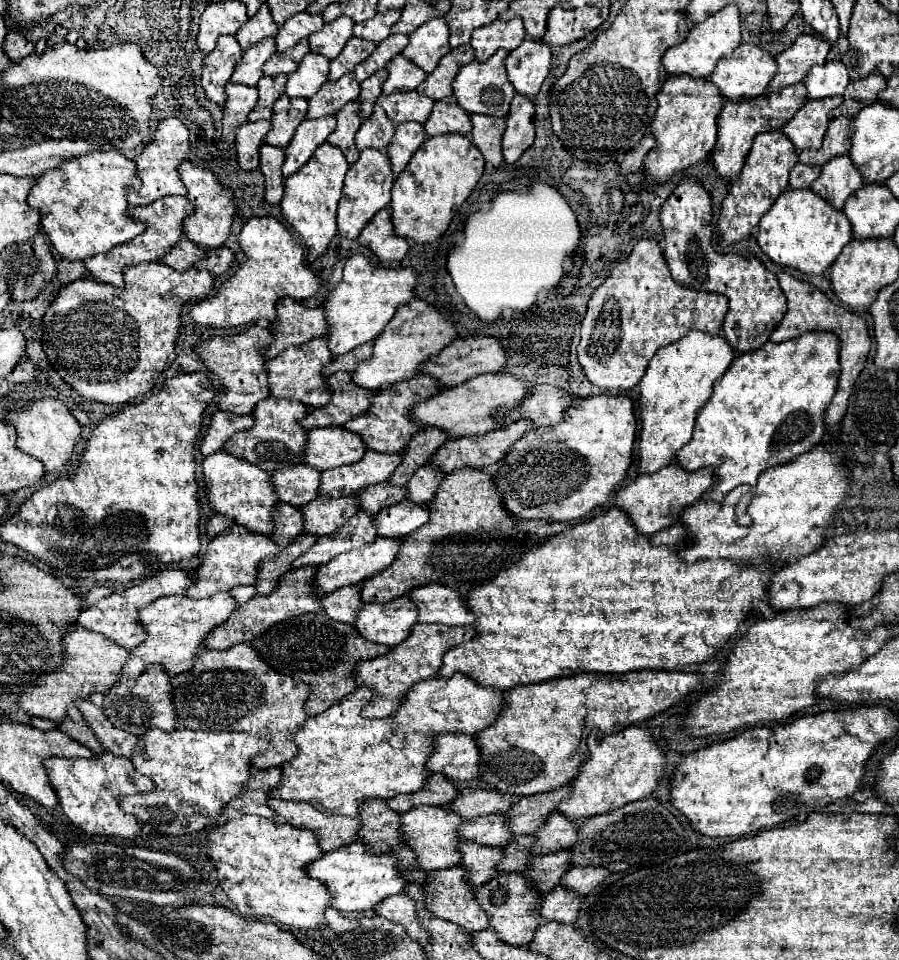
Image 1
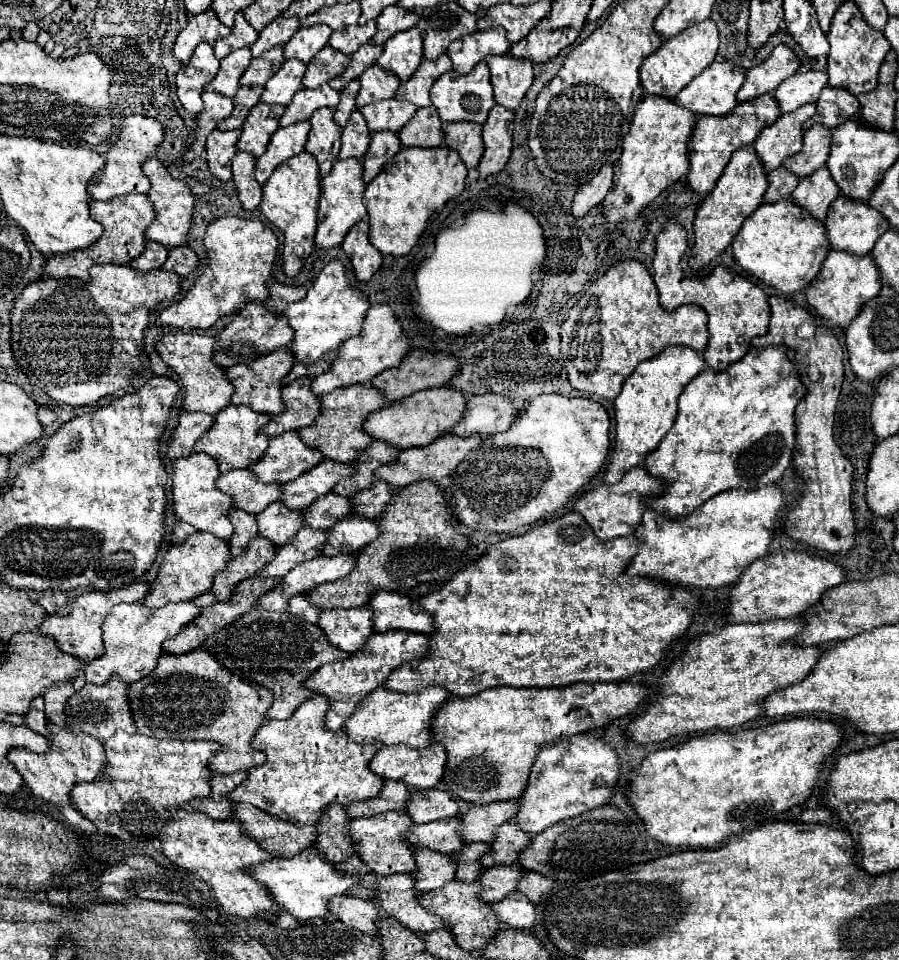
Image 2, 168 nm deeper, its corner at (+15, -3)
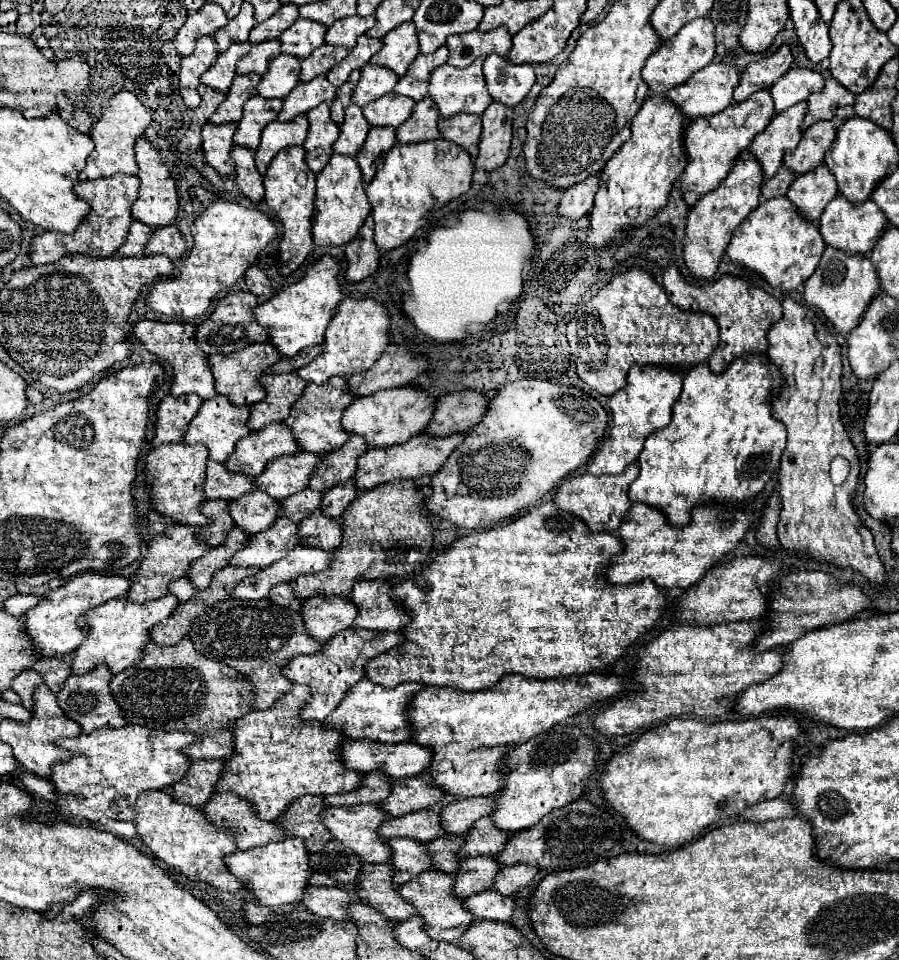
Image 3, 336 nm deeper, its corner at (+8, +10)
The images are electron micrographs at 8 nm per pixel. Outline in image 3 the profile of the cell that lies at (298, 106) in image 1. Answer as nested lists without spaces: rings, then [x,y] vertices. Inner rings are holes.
[[[253,96],[251,100],[247,100],[247,104],[243,106],[243,118],[239,120],[237,132],[233,136],[233,144],[255,150],[259,146],[263,128],[277,118],[282,104],[282,99],[261,96]]]

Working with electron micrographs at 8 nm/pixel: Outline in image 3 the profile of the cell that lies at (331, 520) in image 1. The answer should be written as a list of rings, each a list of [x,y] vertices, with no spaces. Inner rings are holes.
[[[255,490],[235,502],[229,502],[229,514],[235,526],[243,528],[249,534],[257,534],[273,524],[279,514],[279,506],[277,500],[267,496],[267,492]]]

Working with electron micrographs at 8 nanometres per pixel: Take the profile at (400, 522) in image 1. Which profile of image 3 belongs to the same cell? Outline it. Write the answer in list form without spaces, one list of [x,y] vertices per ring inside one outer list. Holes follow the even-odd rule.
[[[313,512],[307,520],[299,522],[299,532],[303,532],[303,546],[325,548],[327,552],[333,552],[341,544],[343,530],[335,518]]]

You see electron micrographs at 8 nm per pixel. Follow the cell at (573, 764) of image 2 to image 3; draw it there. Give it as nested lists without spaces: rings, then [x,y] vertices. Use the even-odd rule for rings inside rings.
[[[557,724],[551,730],[527,740],[525,744],[515,746],[501,760],[509,770],[505,772],[501,790],[495,794],[497,806],[491,814],[495,826],[509,834],[521,832],[537,824],[547,812],[577,800],[585,782],[589,780],[589,772],[595,772],[595,758],[595,744],[575,726]]]

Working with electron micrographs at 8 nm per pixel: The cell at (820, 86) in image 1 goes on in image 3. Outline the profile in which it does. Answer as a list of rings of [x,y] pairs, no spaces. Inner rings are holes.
[[[807,68],[789,70],[779,80],[775,80],[775,84],[769,88],[775,102],[775,112],[783,112],[797,102],[807,100],[813,92],[823,90],[823,84],[825,80],[819,72]]]

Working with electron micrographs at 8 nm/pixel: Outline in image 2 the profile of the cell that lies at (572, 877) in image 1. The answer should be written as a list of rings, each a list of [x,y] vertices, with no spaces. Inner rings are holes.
[[[528,873],[528,875],[524,875],[524,879],[520,881],[520,885],[518,885],[518,891],[522,891],[532,903],[542,903],[544,901],[544,897],[554,889],[558,885],[558,881],[556,879],[552,879],[552,877],[544,877],[542,873]]]

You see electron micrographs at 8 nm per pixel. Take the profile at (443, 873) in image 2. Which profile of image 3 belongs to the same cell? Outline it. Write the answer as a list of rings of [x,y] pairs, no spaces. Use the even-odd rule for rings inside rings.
[[[391,838],[389,844],[395,884],[405,884],[409,878],[431,868],[431,858],[425,852],[425,844],[407,838]]]

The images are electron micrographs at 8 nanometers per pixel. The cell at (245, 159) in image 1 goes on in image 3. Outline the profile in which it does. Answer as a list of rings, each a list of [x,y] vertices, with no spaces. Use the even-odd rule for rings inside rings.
[[[207,122],[203,126],[203,130],[201,130],[201,138],[203,138],[201,148],[203,148],[205,160],[221,176],[227,176],[227,174],[231,174],[235,170],[235,164],[233,164],[233,160],[229,156],[231,148],[233,148],[235,128],[237,128],[237,124],[215,126],[215,124]]]

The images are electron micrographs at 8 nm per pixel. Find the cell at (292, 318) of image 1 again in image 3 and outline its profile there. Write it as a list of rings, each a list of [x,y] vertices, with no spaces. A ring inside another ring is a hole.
[[[231,292],[231,294],[219,296],[215,302],[213,314],[207,320],[203,320],[195,330],[195,342],[199,344],[199,348],[205,354],[215,354],[215,352],[229,354],[229,352],[237,352],[249,344],[265,342],[267,332],[263,332],[265,328],[261,328],[253,316],[253,310],[257,304],[259,304],[259,300],[251,292]]]

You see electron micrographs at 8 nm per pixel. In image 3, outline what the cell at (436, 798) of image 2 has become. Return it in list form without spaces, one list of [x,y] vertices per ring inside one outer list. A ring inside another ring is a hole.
[[[401,778],[391,782],[391,794],[379,806],[387,812],[387,816],[403,816],[441,802],[443,798],[443,790],[425,784],[421,778]]]

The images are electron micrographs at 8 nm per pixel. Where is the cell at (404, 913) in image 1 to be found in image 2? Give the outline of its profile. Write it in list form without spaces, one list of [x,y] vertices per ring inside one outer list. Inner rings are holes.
[[[350,895],[334,897],[330,901],[330,913],[336,915],[348,927],[354,927],[362,933],[368,933],[368,935],[378,935],[380,933],[380,927],[376,925],[378,907],[370,899],[350,897]]]

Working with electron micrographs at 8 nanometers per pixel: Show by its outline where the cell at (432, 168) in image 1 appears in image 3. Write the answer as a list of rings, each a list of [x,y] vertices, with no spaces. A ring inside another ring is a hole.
[[[439,138],[439,140],[419,142],[419,144],[395,144],[387,152],[387,156],[381,160],[373,182],[367,186],[369,204],[373,210],[373,218],[375,218],[375,244],[377,244],[377,248],[379,250],[393,250],[393,248],[399,248],[401,244],[405,244],[417,232],[417,228],[423,226],[425,214],[433,208],[435,202],[437,203],[433,210],[439,210],[469,190],[473,170],[475,170],[475,166],[473,166],[469,154],[463,152],[463,148],[457,148],[455,144],[451,144],[449,140]]]

